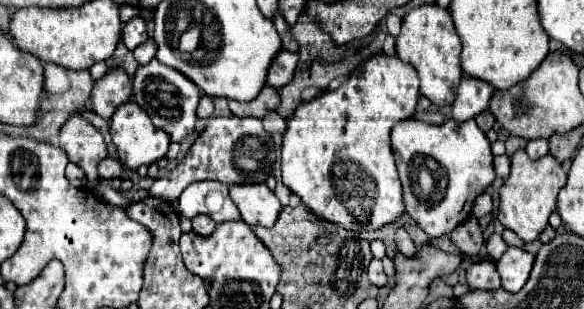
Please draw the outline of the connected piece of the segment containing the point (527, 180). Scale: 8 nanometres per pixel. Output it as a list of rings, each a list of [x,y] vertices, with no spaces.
[[[517,150],[511,156],[511,174],[499,188],[499,204],[497,204],[499,222],[505,228],[513,230],[525,242],[537,240],[541,230],[547,226],[549,214],[555,210],[557,192],[565,186],[565,180],[567,176],[561,170],[561,164],[551,154],[531,160],[525,150]]]

